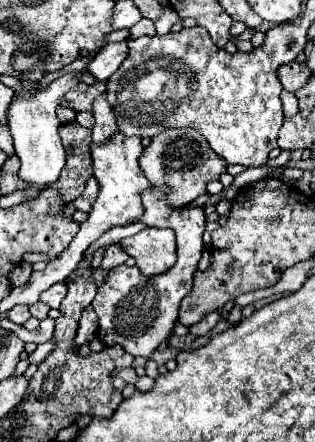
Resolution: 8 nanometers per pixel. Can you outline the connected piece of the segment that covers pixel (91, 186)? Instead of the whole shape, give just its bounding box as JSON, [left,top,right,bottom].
[74,175,98,211]

